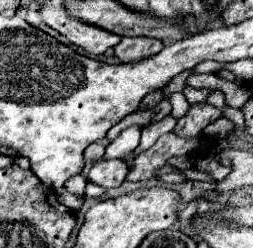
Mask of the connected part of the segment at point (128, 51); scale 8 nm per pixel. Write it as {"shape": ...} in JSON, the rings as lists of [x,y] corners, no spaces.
{"shape":[[[121,38],[121,44],[115,46],[115,56],[121,64],[129,64],[129,62],[139,62],[145,60],[149,56],[155,56],[157,52],[161,52],[163,42],[155,40],[155,38]]]}

